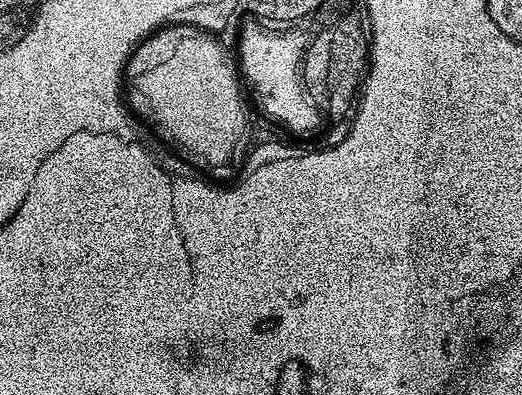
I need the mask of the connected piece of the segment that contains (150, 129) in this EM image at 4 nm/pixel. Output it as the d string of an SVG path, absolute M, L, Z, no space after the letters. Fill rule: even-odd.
M235 19L235 23L223 23L223 27L215 27L215 31L207 31L207 27L199 27L199 23L167 27L167 31L163 31L163 27L154 27L153 33L147 34L151 51L143 47L143 51L139 51L139 55L135 55L135 59L131 59L127 67L119 67L119 87L115 87L115 95L119 95L119 111L123 111L127 127L131 127L131 143L134 147L145 149L148 157L158 159L160 168L165 169L167 183L191 181L193 185L212 187L213 193L234 193L235 187L243 187L243 171L251 171L251 155L259 155L259 147L287 147L287 135L283 135L283 143L279 143L279 135L275 135L275 119L259 115L259 99L255 99L255 87L251 87L251 79L243 75L243 55L239 55L239 47L243 47L243 43L235 43L227 27L231 27L231 31L239 31L243 23ZM175 31L195 31L195 35L203 35L207 43L215 43L215 47L219 47L219 55L227 59L231 75L235 75L235 91L239 91L239 107L243 107L243 155L239 155L239 163L235 163L235 171L231 171L231 175L211 175L207 167L199 167L199 163L195 163L195 159L191 159L191 155L187 155L187 151L183 151L183 147L179 147L175 139L167 139L167 135L163 135L163 131L159 131L159 127L155 127L155 123L151 123L151 119L143 115L143 111L135 111L135 103L131 103L131 71L139 71L135 79L147 79L143 71L155 71L155 59L159 59L159 71L163 71L163 63L167 63L167 51L171 51L171 43L175 43L175 39L171 39ZM155 51L159 51L159 55L155 55Z

